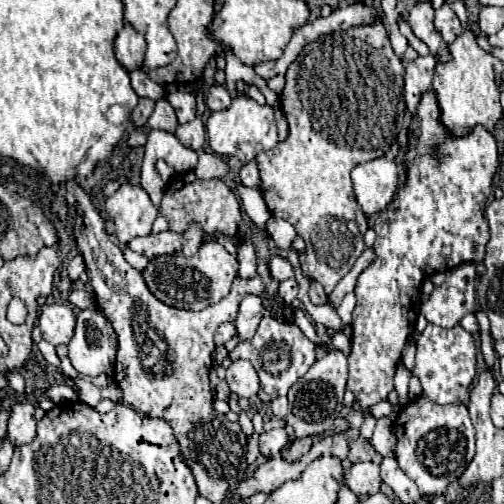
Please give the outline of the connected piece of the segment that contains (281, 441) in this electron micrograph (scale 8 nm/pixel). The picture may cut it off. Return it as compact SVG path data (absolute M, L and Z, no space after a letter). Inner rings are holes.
M278 427L278 429L272 429L272 431L266 431L260 435L260 453L264 457L278 457L280 455L280 449L288 443L288 433L284 427Z

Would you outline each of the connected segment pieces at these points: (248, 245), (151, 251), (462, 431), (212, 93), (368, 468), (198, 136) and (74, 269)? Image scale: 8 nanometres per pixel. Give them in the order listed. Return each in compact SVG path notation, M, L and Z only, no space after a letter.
M244 237L242 247L238 247L238 261L240 261L240 271L238 275L244 279L256 277L256 253L254 253L254 245L250 241L250 237Z
M164 231L158 235L146 235L146 237L134 237L128 241L128 247L148 259L156 255L168 255L180 249L180 235L174 231Z
M420 395L418 399L410 401L398 413L394 421L396 433L396 461L400 469L416 481L422 495L442 495L446 487L454 483L468 463L474 457L474 425L470 421L468 409L462 403L454 405L438 405L428 397Z
M222 85L210 87L210 91L206 95L206 105L210 111L224 111L224 109L228 109L230 103L232 103L232 99L230 99L226 87L222 87Z
M354 463L348 467L344 485L350 487L358 497L374 495L380 491L380 469L376 463Z
M202 113L194 121L190 121L186 125L178 125L176 127L176 137L182 141L182 145L186 145L186 147L190 147L194 151L200 149L204 145L204 139L206 139L204 123L202 123Z
M80 253L68 263L68 273L70 273L70 279L72 281L76 281L84 273L84 259L82 259Z

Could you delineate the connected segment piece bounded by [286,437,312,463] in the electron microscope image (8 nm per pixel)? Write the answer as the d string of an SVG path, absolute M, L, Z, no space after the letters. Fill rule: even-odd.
M310 437L298 439L298 441L294 441L294 443L292 443L292 447L290 447L290 451L288 451L286 459L288 459L290 463L292 463L292 461L298 461L302 455L306 455L306 453L310 451L310 447L312 447L312 439L310 439Z

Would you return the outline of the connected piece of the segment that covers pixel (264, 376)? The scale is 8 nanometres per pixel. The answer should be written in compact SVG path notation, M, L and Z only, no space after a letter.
M264 315L258 325L256 335L248 341L240 341L228 353L228 357L232 361L248 359L260 375L258 397L262 401L272 401L278 395L286 395L288 389L312 367L312 363L316 361L316 345L306 339L306 335L298 329L298 325L276 321L272 315Z

